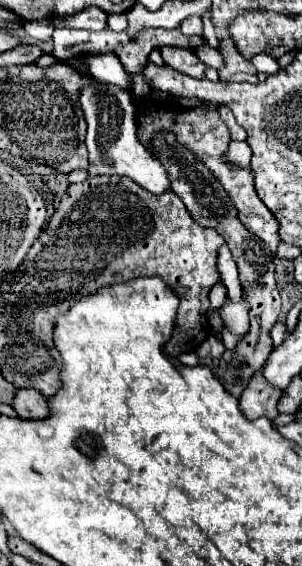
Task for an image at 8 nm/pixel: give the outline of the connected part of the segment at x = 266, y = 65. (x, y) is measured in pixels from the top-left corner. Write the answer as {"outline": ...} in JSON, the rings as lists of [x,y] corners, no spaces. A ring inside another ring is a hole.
{"outline":[[[266,52],[253,56],[250,61],[258,72],[263,72],[268,75],[275,74],[278,72],[278,69],[280,69],[277,60]]]}

